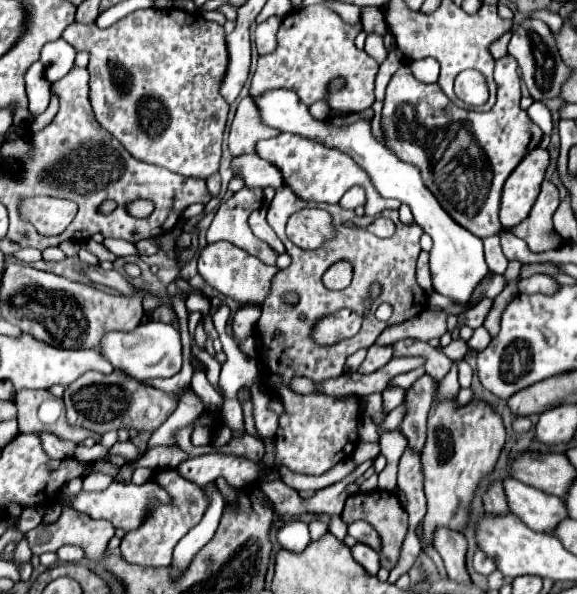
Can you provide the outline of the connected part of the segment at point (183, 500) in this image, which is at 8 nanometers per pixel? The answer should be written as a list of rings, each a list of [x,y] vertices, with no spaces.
[[[177,469],[157,471],[153,481],[163,491],[169,493],[169,501],[167,503],[157,501],[151,507],[151,511],[147,513],[147,517],[141,521],[139,529],[125,533],[125,537],[121,541],[121,551],[123,551],[123,557],[127,563],[135,563],[141,567],[167,567],[167,565],[171,565],[173,547],[191,527],[195,527],[201,521],[203,513],[209,507],[209,499],[207,499],[207,495],[203,495],[203,489],[197,483],[185,479]]]

